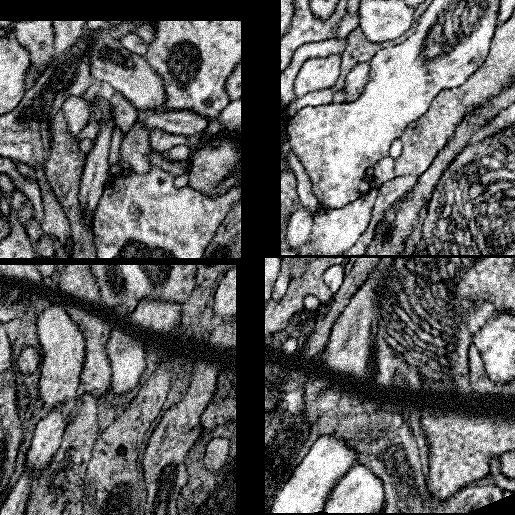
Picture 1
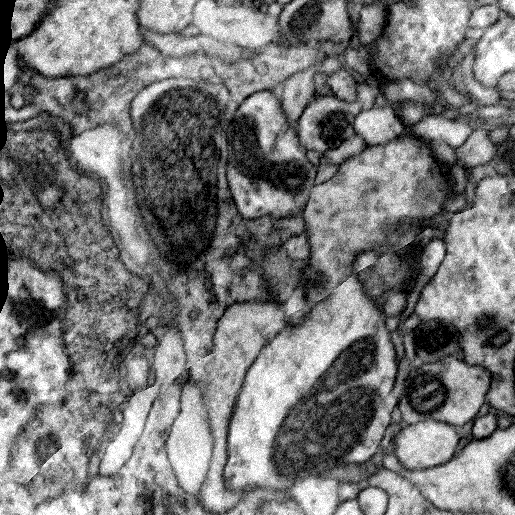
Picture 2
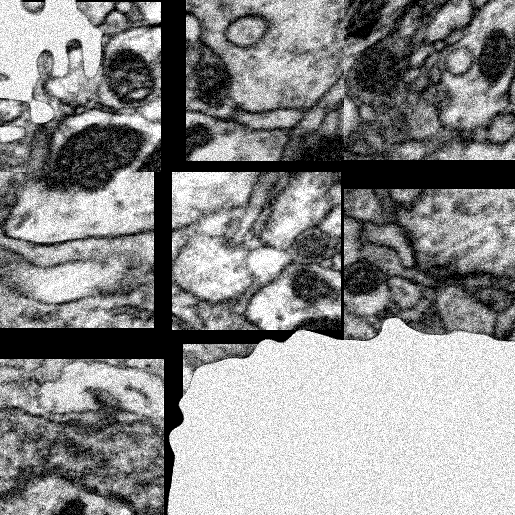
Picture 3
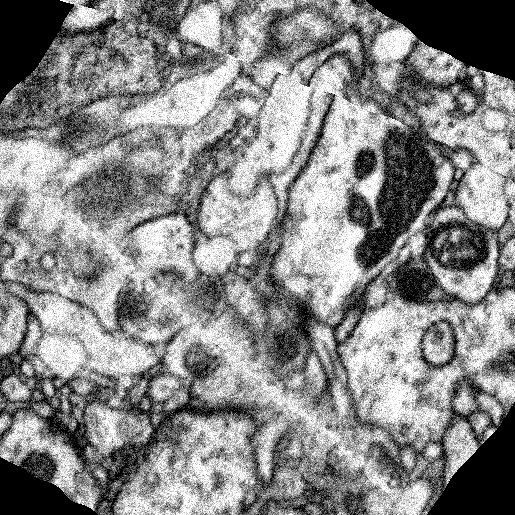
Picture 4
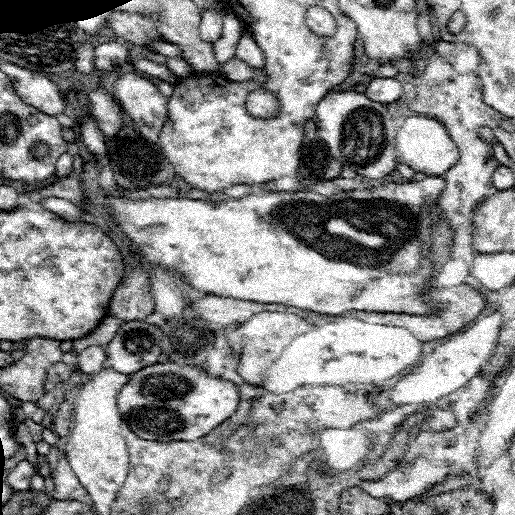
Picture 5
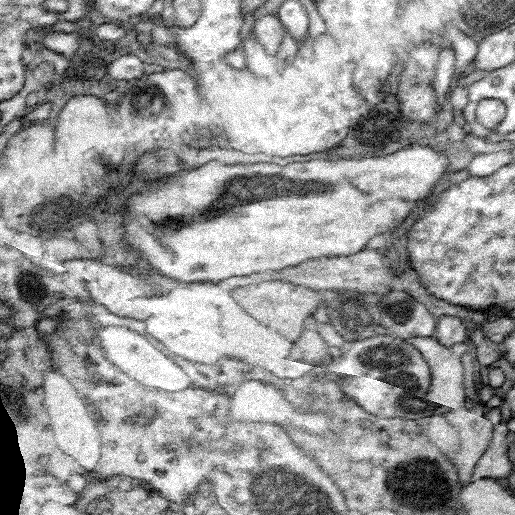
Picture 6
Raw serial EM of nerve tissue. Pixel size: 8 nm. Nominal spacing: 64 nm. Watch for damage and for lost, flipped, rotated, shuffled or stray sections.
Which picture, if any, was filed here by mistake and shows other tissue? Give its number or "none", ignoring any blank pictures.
1

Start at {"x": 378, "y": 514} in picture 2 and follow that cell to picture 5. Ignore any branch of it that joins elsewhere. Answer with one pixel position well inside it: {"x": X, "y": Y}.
{"x": 502, "y": 179}

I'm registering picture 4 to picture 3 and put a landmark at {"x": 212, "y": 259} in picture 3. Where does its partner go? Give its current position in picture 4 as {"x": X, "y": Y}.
{"x": 248, "y": 208}

